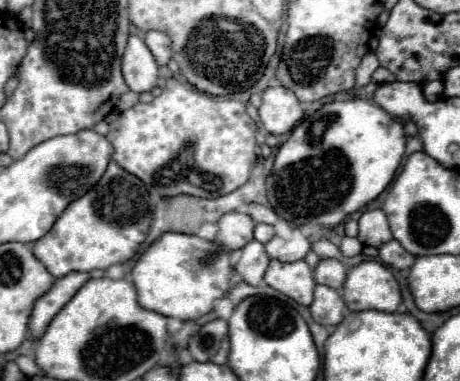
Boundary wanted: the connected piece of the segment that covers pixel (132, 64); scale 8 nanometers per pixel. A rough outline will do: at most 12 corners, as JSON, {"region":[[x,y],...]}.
{"region":[[132,35],[122,55],[130,91],[158,85],[158,65],[142,37]]}

